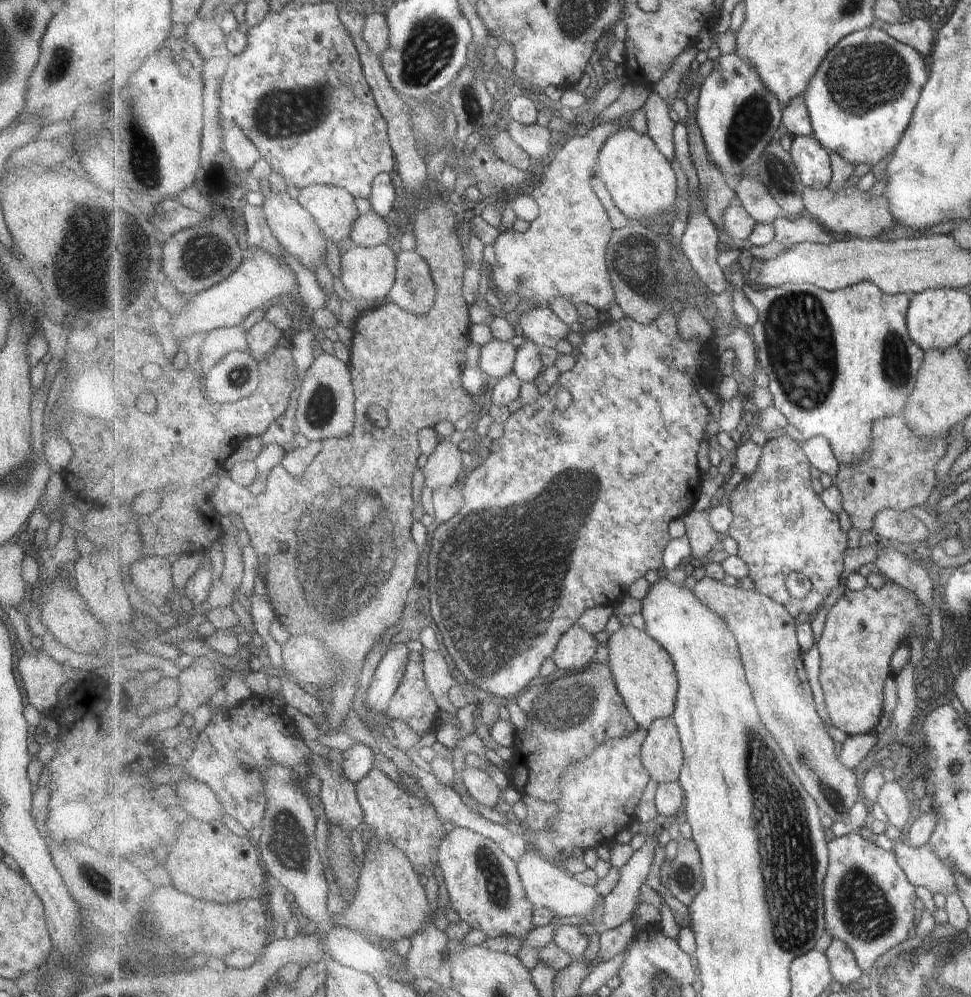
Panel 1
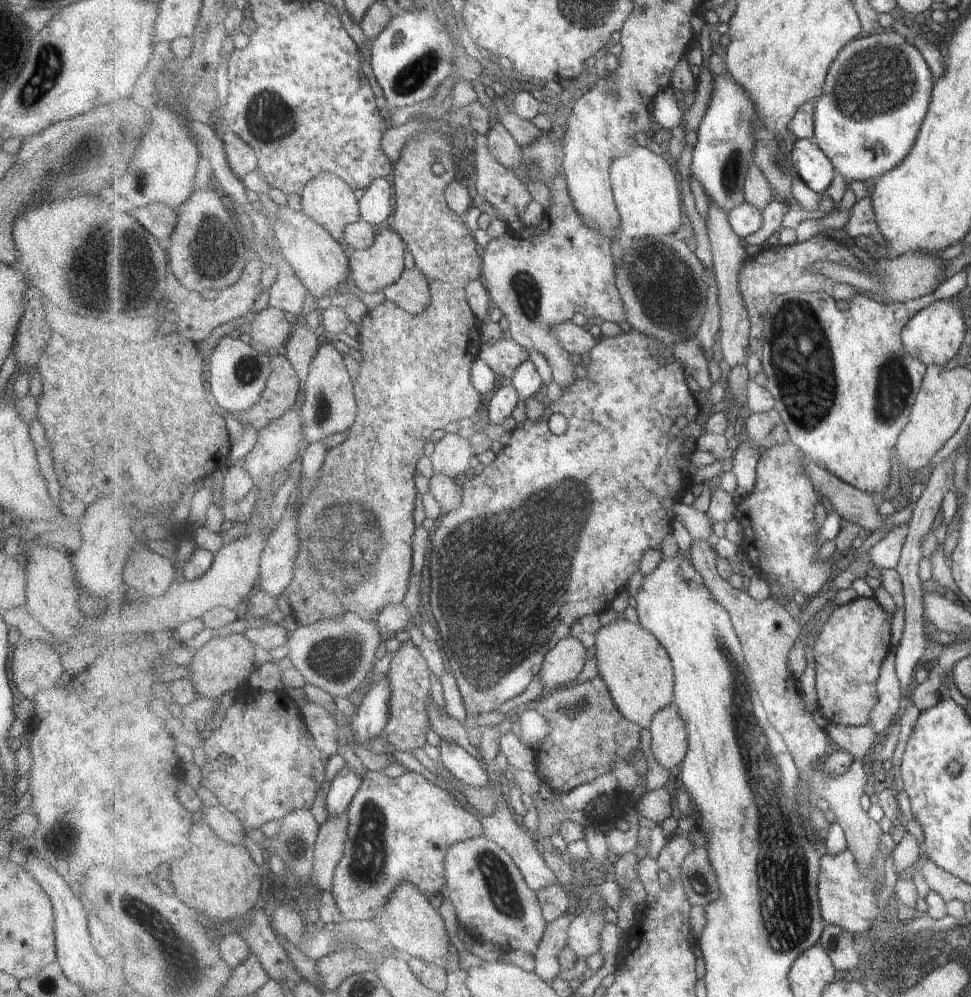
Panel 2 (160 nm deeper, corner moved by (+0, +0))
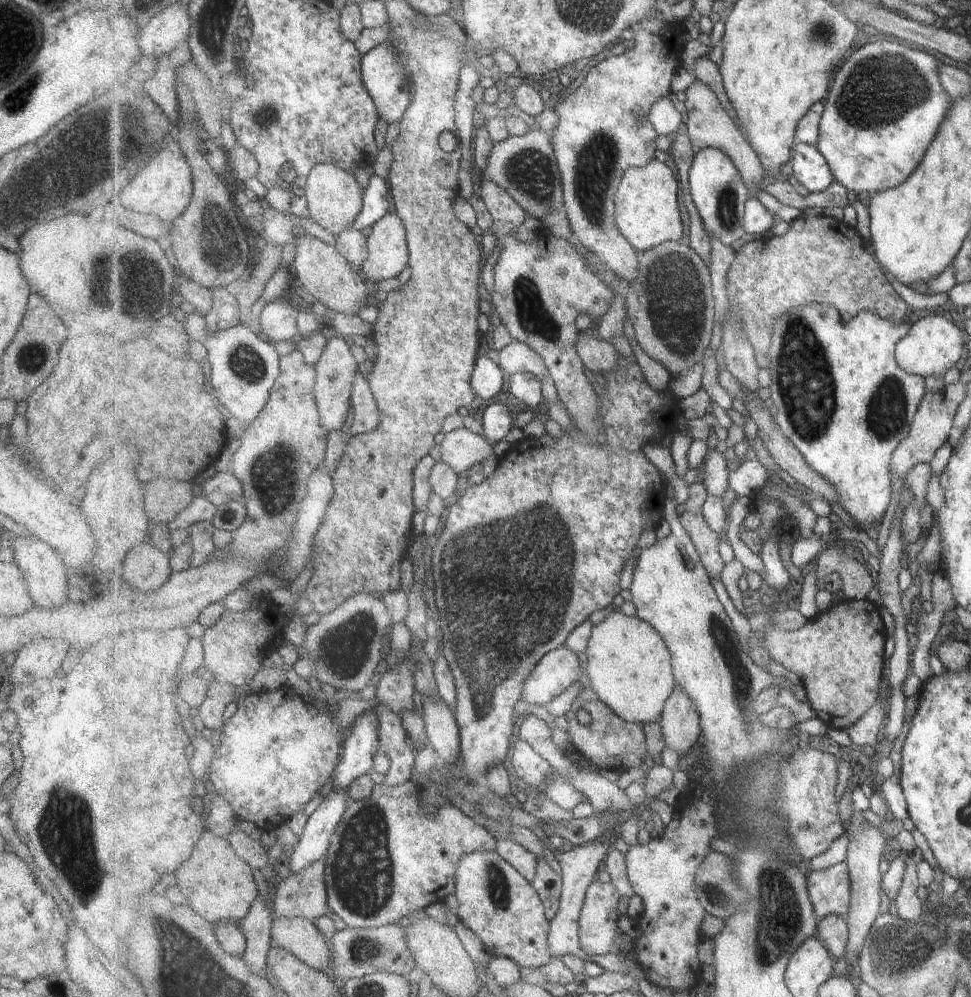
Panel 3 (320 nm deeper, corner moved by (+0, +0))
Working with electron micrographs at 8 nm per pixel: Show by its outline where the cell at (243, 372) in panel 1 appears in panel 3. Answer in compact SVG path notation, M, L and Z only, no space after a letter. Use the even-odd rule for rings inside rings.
M192 313L187 318L187 330L191 334L195 332L209 352L209 362L213 366L211 384L215 388L217 398L221 400L221 407L225 404L233 412L233 417L243 421L247 428L269 402L271 388L281 374L280 356L275 350L275 344L268 339L261 340L260 335L254 334L245 326L221 332L207 332L209 328L203 326L201 320L201 316Z

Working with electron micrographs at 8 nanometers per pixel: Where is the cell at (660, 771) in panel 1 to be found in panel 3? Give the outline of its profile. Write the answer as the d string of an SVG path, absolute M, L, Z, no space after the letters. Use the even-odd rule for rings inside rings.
M676 685L672 696L665 703L660 725L668 747L676 750L679 757L689 754L698 746L702 738L700 714L681 685Z

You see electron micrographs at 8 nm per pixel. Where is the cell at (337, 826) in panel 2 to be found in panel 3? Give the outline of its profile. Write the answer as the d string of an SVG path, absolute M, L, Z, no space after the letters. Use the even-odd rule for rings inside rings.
M325 854L317 862L279 881L274 900L275 918L303 917L314 921L330 911L326 887Z

